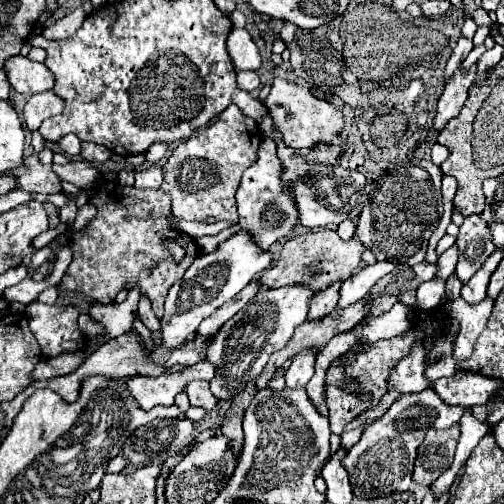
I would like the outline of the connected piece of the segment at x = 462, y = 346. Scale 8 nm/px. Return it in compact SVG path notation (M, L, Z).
M461 297L445 303L447 313L461 325L459 337L457 337L457 343L453 349L453 357L457 357L459 361L469 357L469 353L473 353L473 343L479 337L479 333L487 327L487 319L491 315L493 303L495 301L491 297L485 297L483 301L479 301L475 305L465 303Z

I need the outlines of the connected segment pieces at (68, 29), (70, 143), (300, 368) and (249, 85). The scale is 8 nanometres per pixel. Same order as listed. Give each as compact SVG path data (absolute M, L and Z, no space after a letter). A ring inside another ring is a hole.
M77 7L69 15L57 19L53 25L43 27L41 35L45 35L47 39L65 39L65 37L71 37L79 29L79 25L85 21L85 17L87 17L85 9L83 7Z
M65 135L61 141L59 141L59 147L63 149L63 153L67 153L67 155L79 155L79 151L81 151L81 141L79 141L79 137L77 135Z
M303 349L293 357L291 367L285 373L287 379L287 389L295 389L297 385L305 387L307 381L313 377L315 373L315 357L317 357L317 349Z
M237 71L237 85L243 91L255 91L255 89L259 89L261 81L255 71Z

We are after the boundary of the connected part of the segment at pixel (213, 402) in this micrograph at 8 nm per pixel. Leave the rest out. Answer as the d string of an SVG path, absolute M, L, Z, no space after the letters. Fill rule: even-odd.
M191 381L185 387L187 387L185 393L187 393L193 407L203 407L205 411L211 411L213 407L217 407L219 399L211 393L207 381Z

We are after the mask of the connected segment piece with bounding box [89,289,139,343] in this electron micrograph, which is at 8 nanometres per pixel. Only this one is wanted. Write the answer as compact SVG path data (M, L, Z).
M137 289L129 291L123 303L111 303L107 307L101 303L91 303L89 317L103 327L103 343L109 343L117 335L123 335L129 329L133 329L133 321L137 317L137 305L139 305Z

